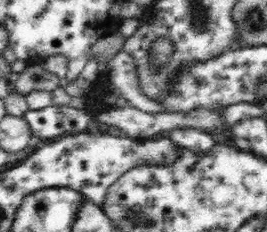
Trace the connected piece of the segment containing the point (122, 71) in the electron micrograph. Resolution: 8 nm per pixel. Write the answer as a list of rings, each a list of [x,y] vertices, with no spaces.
[[[125,50],[118,51],[108,61],[106,76],[120,95],[133,107],[144,112],[162,112],[160,103],[141,92],[135,58]]]

